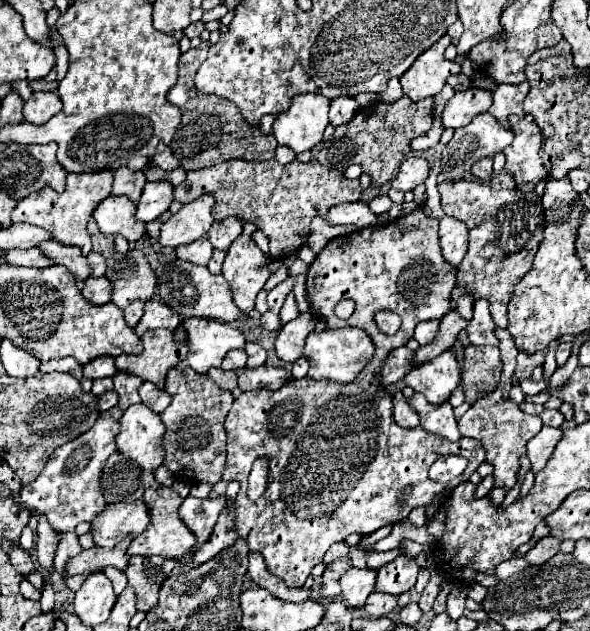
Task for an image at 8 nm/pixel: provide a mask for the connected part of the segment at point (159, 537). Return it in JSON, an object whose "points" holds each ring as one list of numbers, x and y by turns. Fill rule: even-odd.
{"points":[[143,471,143,487,145,487,145,495,143,501,149,509,149,525,147,529,135,537,127,549,127,553,133,555,141,555,141,557,151,557,151,555,161,555,161,557,181,557,183,553,187,553,193,545,195,545,195,535,191,531,187,531,187,525,179,519,177,509,181,505,181,497,171,489,165,487,161,483,155,481,155,475,151,471]]}

